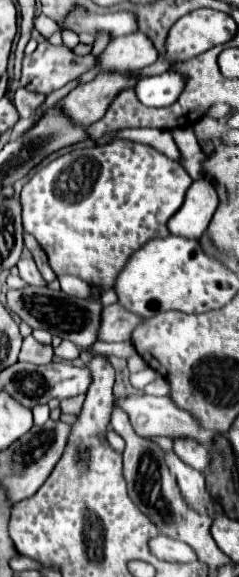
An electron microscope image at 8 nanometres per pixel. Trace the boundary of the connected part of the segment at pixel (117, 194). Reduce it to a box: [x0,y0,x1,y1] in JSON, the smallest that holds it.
[23,141,193,291]

